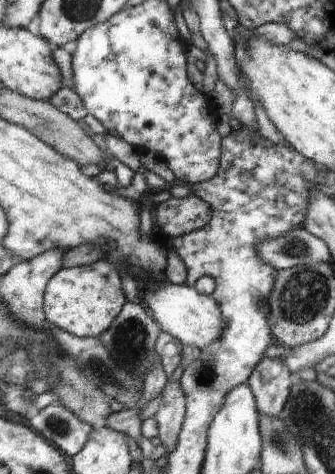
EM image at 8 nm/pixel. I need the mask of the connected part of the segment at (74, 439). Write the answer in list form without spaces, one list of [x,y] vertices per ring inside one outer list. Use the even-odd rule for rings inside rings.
[[[57,404],[36,411],[30,417],[30,424],[52,446],[72,457],[82,450],[94,428],[88,422],[82,422],[68,408]]]

